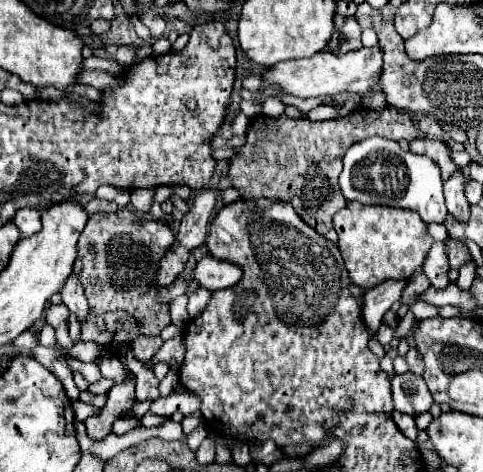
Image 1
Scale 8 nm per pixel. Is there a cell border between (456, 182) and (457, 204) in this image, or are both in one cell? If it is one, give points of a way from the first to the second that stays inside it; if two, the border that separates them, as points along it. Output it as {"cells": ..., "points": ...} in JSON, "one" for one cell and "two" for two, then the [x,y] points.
{"cells":"one","points":[[452,195]]}

